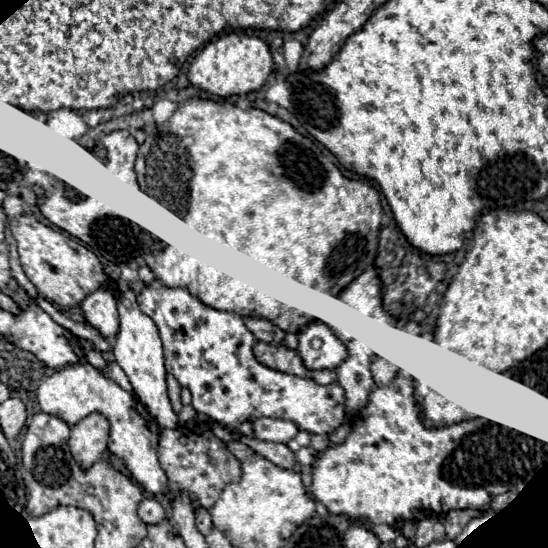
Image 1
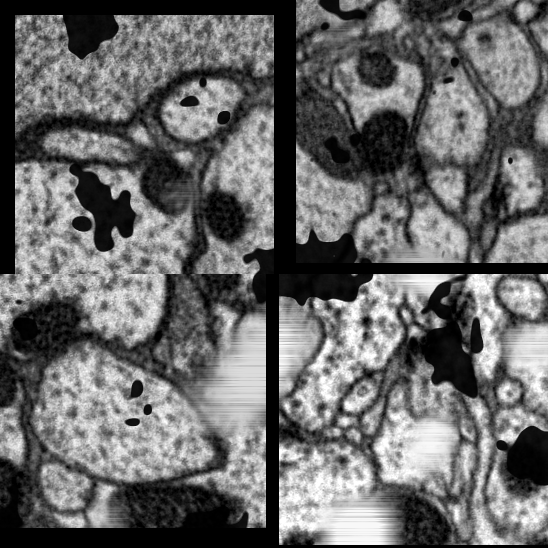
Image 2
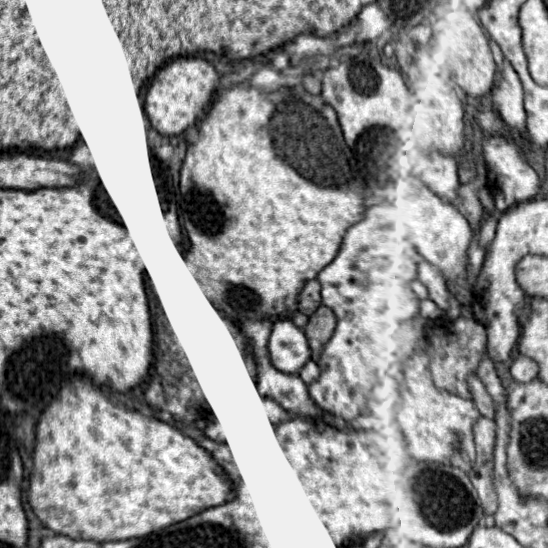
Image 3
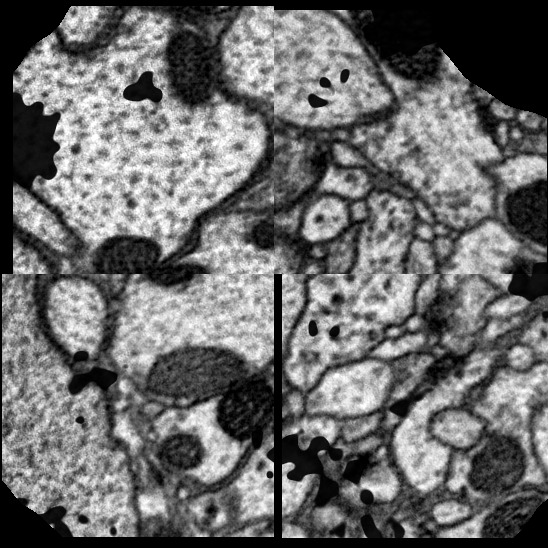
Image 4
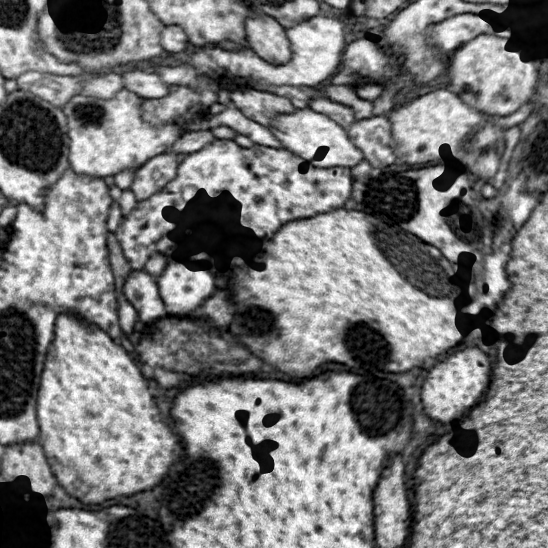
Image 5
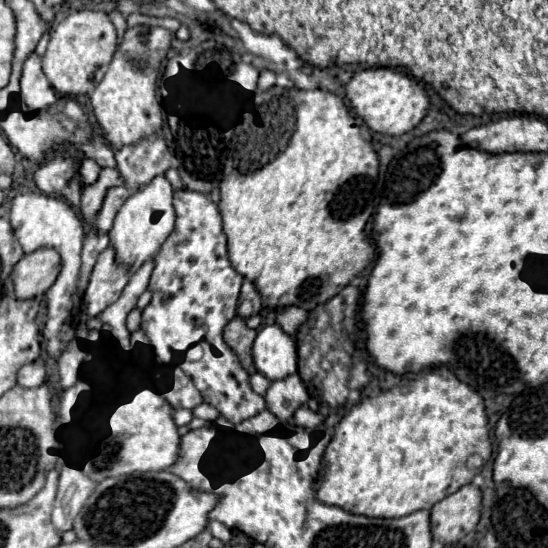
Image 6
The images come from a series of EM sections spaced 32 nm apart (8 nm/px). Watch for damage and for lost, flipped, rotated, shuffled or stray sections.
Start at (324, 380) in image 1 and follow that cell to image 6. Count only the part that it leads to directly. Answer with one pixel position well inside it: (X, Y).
(259, 383)

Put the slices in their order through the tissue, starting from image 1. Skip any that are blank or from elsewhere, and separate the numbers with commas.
1, 2, 3, 4, 5, 6

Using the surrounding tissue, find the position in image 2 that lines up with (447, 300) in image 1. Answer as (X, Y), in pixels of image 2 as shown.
(173, 389)

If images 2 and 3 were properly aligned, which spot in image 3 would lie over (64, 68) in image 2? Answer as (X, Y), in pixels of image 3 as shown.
(13, 95)

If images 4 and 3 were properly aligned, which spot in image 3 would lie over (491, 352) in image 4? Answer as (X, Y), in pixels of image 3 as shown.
(501, 352)

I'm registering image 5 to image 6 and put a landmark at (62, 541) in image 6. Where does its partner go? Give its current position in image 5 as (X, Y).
(7, 79)

